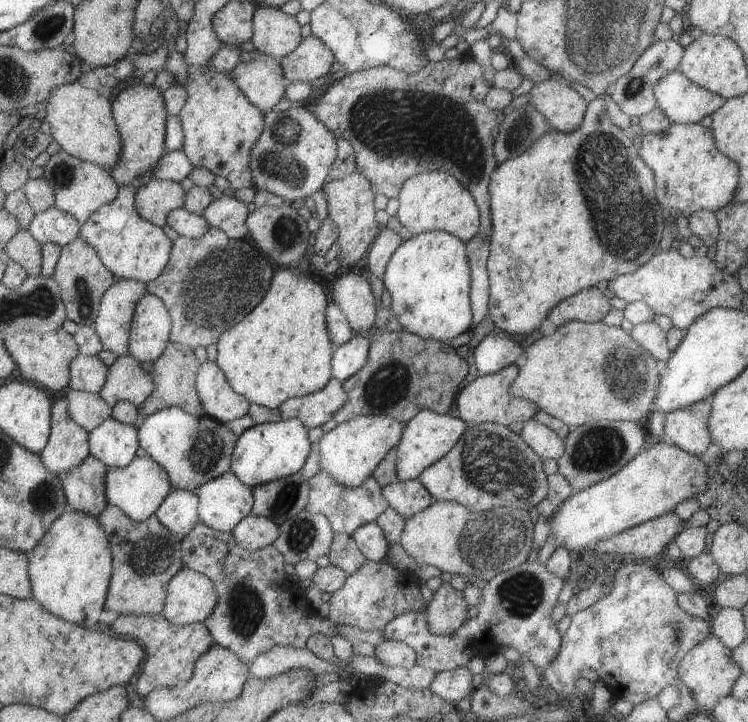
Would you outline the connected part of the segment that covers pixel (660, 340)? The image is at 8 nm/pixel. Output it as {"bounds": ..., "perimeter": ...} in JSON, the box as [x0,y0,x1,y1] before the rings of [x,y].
{"bounds":[630,318,671,361],"perimeter":[[[652,318],[633,325],[630,331],[630,335],[657,361],[671,358],[665,334]]]}

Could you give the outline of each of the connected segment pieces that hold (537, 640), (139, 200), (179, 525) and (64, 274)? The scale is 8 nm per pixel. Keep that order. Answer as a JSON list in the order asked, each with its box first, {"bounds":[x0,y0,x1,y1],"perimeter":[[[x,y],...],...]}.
[{"bounds":[382,561,564,673],"perimeter":[[[525,561],[490,578],[480,590],[476,616],[462,622],[451,634],[429,632],[426,610],[421,609],[392,618],[382,628],[382,635],[384,639],[410,646],[415,651],[416,664],[434,673],[467,667],[476,655],[497,654],[509,650],[509,646],[540,671],[550,663],[560,647],[562,634],[557,623],[551,620],[551,610],[564,582],[540,561]]]},{"bounds":[134,178,183,228],"perimeter":[[[149,178],[134,192],[135,212],[143,220],[163,228],[166,214],[182,206],[183,195],[178,182],[169,178]]]},{"bounds":[154,489,200,538],"perimeter":[[[171,489],[154,515],[171,534],[182,538],[200,522],[197,507],[198,496],[194,491]]]},{"bounds":[52,237,115,327],"perimeter":[[[79,237],[63,245],[52,277],[60,288],[66,318],[78,324],[79,327],[93,326],[100,298],[115,279],[109,270],[101,264],[96,250],[93,250]]]}]

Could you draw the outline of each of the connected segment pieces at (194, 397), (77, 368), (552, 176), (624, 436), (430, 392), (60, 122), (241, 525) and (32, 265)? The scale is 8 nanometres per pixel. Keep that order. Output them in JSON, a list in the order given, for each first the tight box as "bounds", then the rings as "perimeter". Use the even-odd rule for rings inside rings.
[{"bounds":[136,340,205,418],"perimeter":[[[168,340],[165,348],[152,364],[153,369],[148,375],[151,377],[154,387],[151,394],[136,407],[140,414],[146,417],[166,407],[177,407],[195,418],[205,416],[197,391],[195,390],[196,374],[200,367],[200,362],[195,358],[194,349],[179,343],[172,343]]]},{"bounds":[68,353,108,393],"perimeter":[[[77,353],[69,362],[68,371],[71,390],[97,393],[105,382],[108,366],[95,355]]]},{"bounds":[486,96,668,334],"perimeter":[[[601,96],[587,103],[583,118],[575,130],[568,133],[559,132],[555,129],[547,130],[531,146],[524,150],[515,158],[500,162],[495,170],[491,173],[489,179],[489,210],[492,222],[490,232],[490,243],[488,250],[488,259],[486,260],[486,271],[488,274],[488,310],[489,317],[497,328],[507,332],[507,334],[529,334],[539,328],[539,322],[546,318],[548,312],[564,298],[571,296],[580,290],[595,287],[601,280],[610,281],[619,275],[631,274],[641,265],[644,265],[660,249],[659,242],[662,242],[661,236],[665,233],[665,222],[668,216],[661,216],[662,206],[657,204],[654,194],[654,176],[650,168],[647,168],[641,158],[638,150],[633,145],[633,141],[627,132],[620,129],[616,124],[611,122],[609,115],[606,113],[604,102]],[[597,166],[611,166],[611,176],[609,176],[609,186],[599,184],[595,170]]]},{"bounds":[556,421,645,492],"perimeter":[[[591,421],[581,426],[571,428],[568,435],[563,439],[563,454],[556,460],[557,473],[562,474],[571,485],[572,492],[583,490],[596,482],[609,478],[615,474],[626,462],[629,462],[645,444],[645,432],[637,421]]]},{"bounds":[333,329,467,424],"perimeter":[[[403,329],[391,332],[375,332],[369,338],[368,357],[365,364],[342,383],[345,391],[345,402],[333,413],[337,424],[361,415],[385,415],[406,423],[420,410],[435,411],[444,415],[449,411],[459,390],[459,382],[467,374],[467,362],[462,359],[456,349],[448,342],[438,342],[433,339],[422,339]]]},{"bounds":[46,81,121,172],"perimeter":[[[77,81],[61,85],[52,90],[46,100],[46,120],[50,126],[50,136],[60,146],[61,151],[74,156],[82,161],[99,165],[102,169],[111,172],[121,154],[121,139],[116,129],[113,115],[111,114],[110,103],[99,92],[79,85]]]},{"bounds":[231,514,279,551],"perimeter":[[[251,514],[245,515],[231,530],[237,546],[246,551],[271,545],[279,533],[279,527],[274,522]]]},{"bounds":[4,229,41,276],"perimeter":[[[19,229],[4,246],[5,254],[14,260],[27,275],[37,276],[41,268],[40,244],[27,229]]]}]

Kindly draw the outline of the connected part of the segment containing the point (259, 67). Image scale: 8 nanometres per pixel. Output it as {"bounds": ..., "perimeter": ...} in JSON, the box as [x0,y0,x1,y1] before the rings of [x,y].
{"bounds":[227,51,285,113],"perimeter":[[[255,51],[248,62],[237,61],[227,72],[244,97],[263,113],[281,100],[285,92],[285,78],[278,60]]]}

